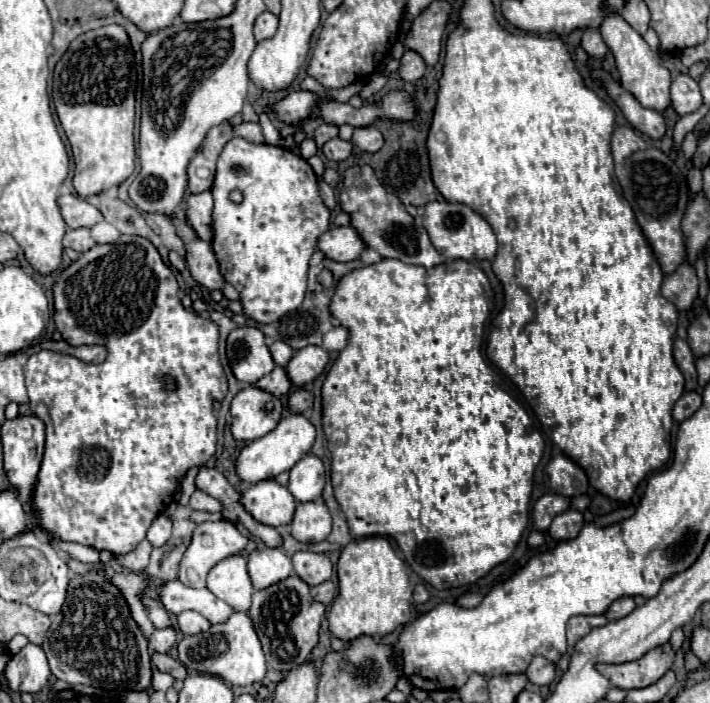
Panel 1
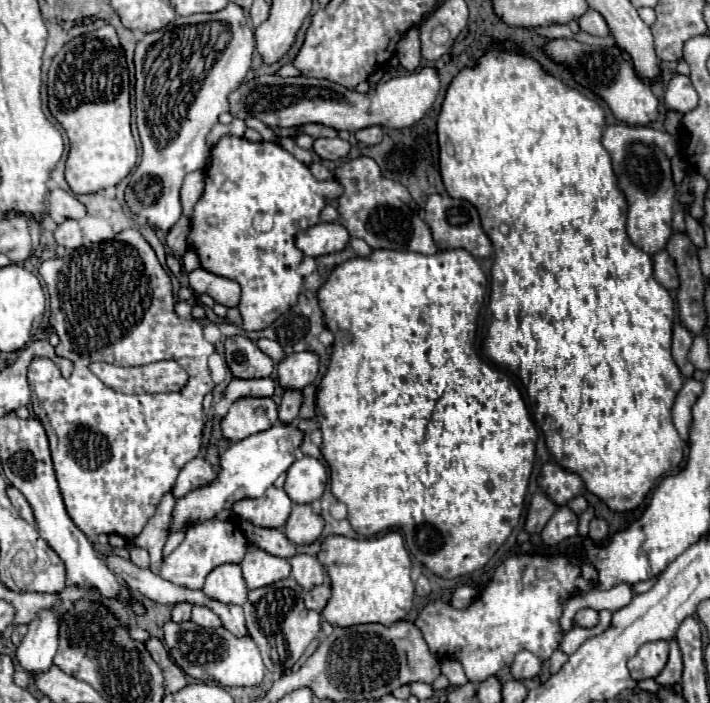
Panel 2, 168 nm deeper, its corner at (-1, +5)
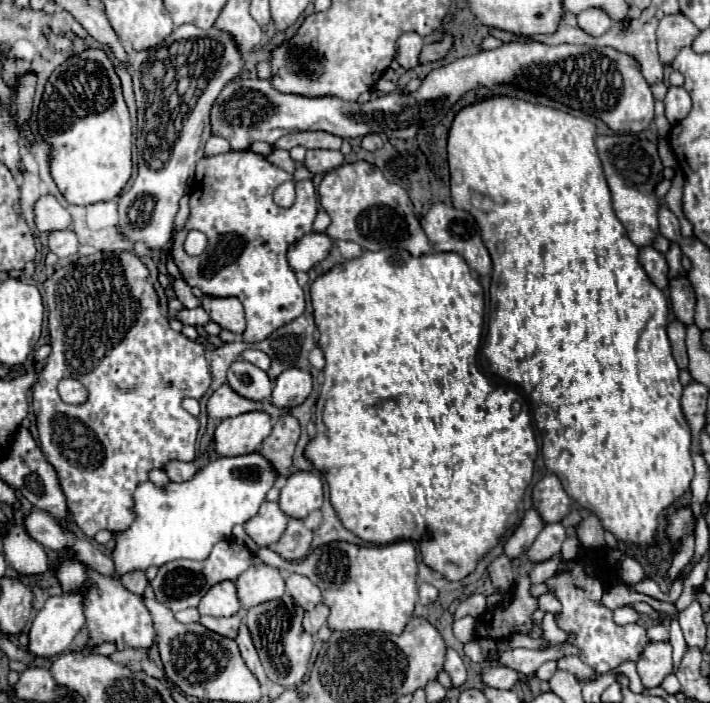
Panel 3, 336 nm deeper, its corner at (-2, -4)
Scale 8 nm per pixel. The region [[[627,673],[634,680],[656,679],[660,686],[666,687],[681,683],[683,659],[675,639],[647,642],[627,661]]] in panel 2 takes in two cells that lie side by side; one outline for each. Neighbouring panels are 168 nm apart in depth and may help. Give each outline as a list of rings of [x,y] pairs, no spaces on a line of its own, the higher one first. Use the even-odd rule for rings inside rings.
[[[669,640],[669,659],[662,672],[656,676],[656,682],[663,687],[676,685],[681,683],[682,674],[683,659],[677,641]]]
[[[666,641],[647,642],[627,661],[627,673],[634,680],[656,678],[669,659],[669,643]]]

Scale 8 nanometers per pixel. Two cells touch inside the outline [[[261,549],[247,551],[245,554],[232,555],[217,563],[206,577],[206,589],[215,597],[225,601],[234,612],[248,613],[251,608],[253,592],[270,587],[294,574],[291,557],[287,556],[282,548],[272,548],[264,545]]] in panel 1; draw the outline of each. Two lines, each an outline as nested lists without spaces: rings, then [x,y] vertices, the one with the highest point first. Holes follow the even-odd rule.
[[[264,545],[261,549],[247,551],[247,571],[251,584],[256,590],[270,587],[294,574],[291,557],[282,548],[272,548]]]
[[[232,555],[217,563],[207,574],[206,589],[230,605],[234,612],[248,613],[256,589],[247,571],[246,555]]]

